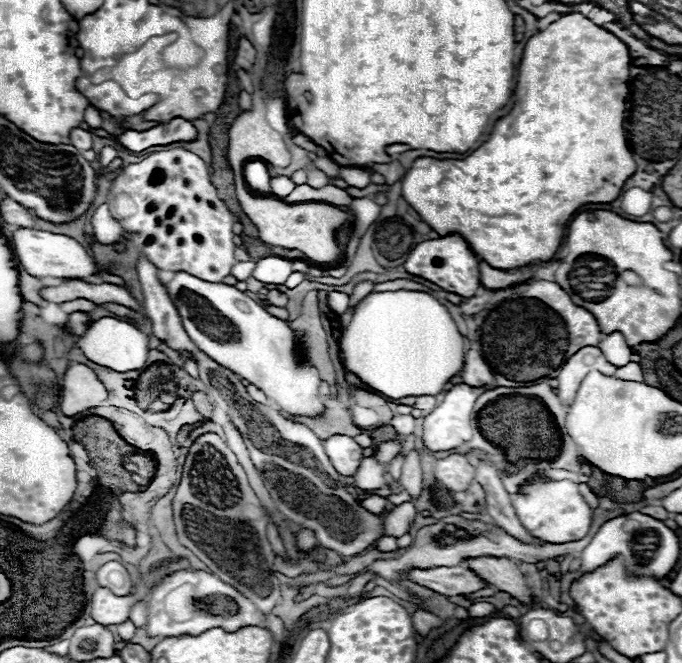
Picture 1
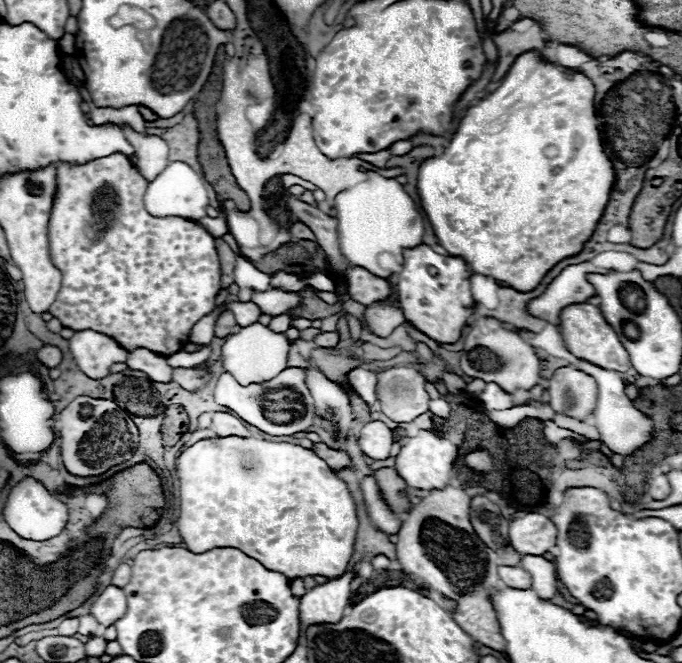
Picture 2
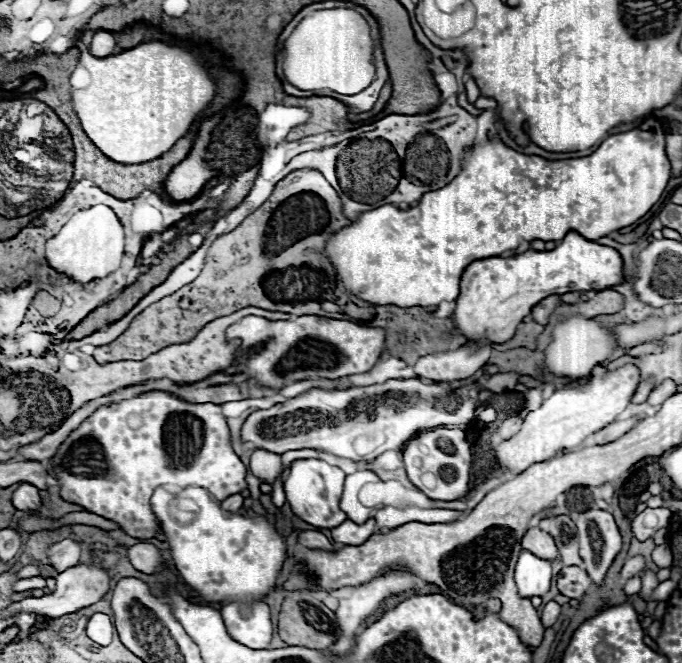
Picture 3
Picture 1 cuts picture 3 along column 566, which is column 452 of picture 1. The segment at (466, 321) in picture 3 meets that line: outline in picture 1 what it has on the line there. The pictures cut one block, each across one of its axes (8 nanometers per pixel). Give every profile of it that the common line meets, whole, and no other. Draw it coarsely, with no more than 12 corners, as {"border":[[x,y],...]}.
{"border":[[460,234],[416,244],[404,268],[474,296],[478,256]]}

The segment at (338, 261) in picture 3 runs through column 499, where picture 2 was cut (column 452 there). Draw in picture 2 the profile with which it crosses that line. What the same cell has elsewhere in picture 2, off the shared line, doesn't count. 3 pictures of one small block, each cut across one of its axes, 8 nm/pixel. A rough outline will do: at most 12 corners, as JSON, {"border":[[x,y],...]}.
{"border":[[522,54],[420,166],[438,244],[534,290],[614,186],[580,72]]}

